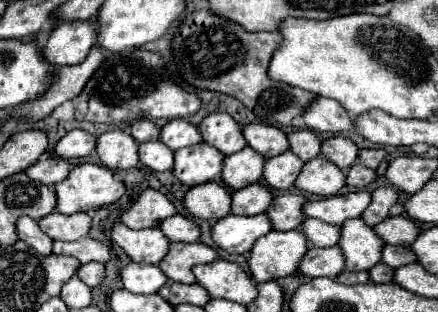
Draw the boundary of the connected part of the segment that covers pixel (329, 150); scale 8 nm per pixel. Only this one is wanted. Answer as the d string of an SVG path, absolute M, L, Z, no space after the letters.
M330 137L322 143L322 155L336 163L342 171L348 171L356 163L358 153L360 149L348 137Z

